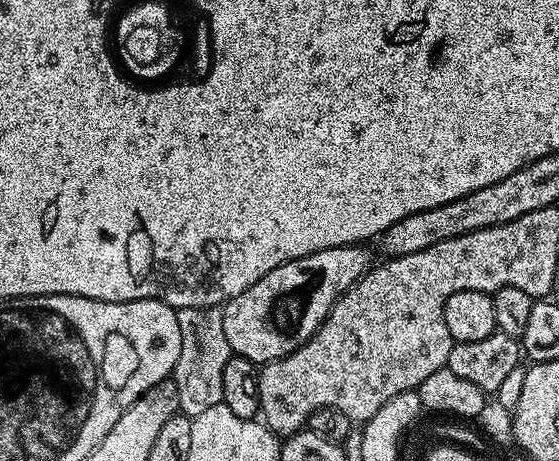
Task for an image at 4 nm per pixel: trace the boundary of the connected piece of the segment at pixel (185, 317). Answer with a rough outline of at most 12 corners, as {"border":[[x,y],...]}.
{"border":[[218,307],[176,310],[171,381],[191,418],[224,399],[233,354]]}

